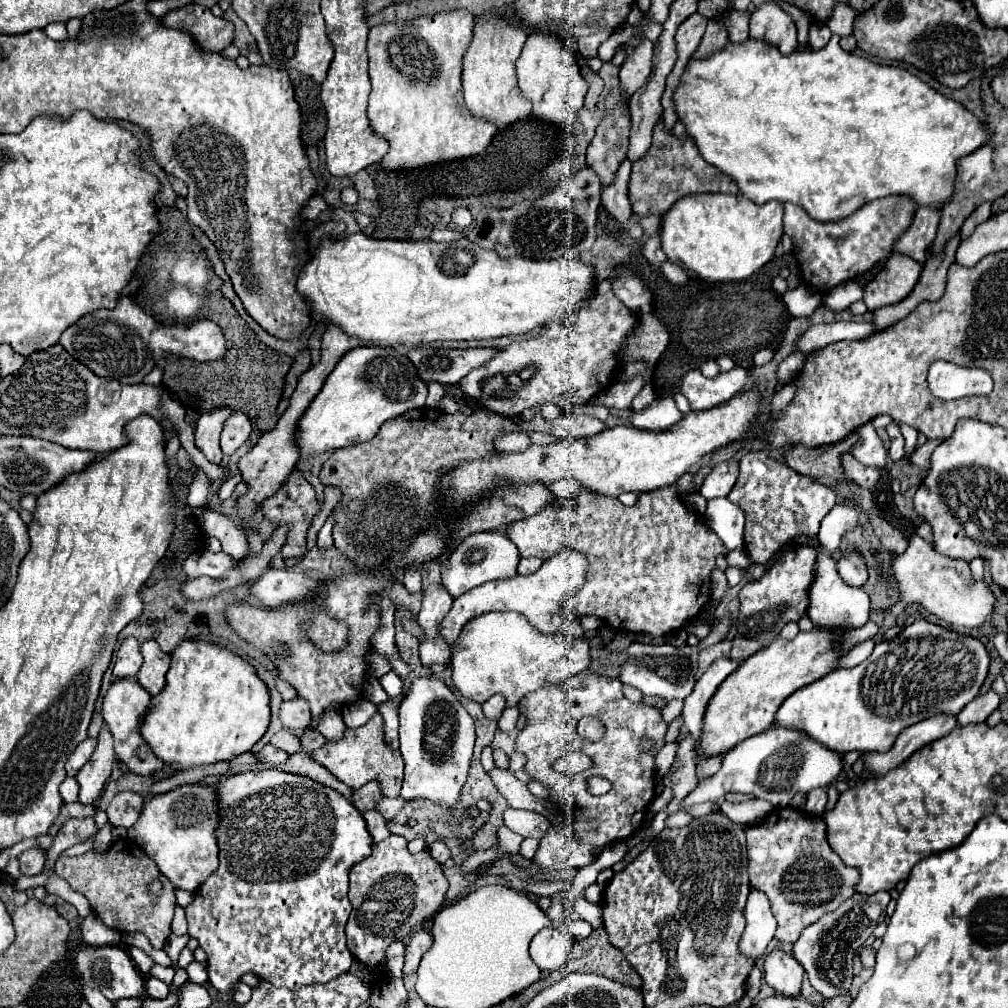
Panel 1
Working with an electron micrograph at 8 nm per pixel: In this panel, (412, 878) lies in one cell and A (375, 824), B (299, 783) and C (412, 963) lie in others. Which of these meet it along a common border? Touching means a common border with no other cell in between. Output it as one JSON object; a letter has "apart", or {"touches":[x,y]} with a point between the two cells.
{"A":{"touches":[382,839]},"B":{"touches":[351,903]},"C":{"touches":[412,933]}}

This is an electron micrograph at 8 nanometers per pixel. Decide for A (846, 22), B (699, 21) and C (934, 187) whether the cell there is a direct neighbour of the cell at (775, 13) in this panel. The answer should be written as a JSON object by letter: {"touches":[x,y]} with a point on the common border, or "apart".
{"A":"apart","B":"apart","C":{"touches":[774,46]}}

